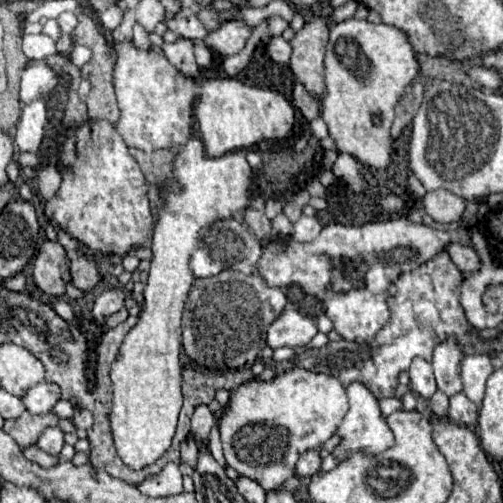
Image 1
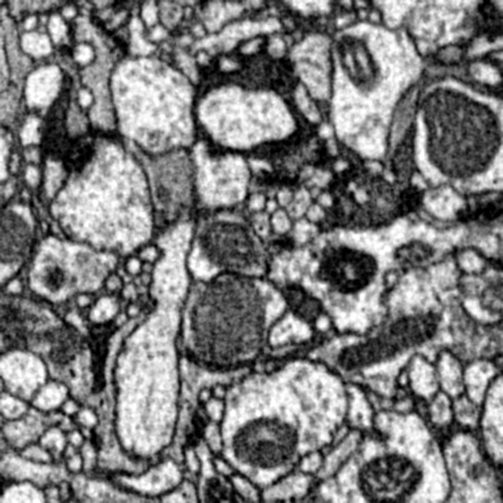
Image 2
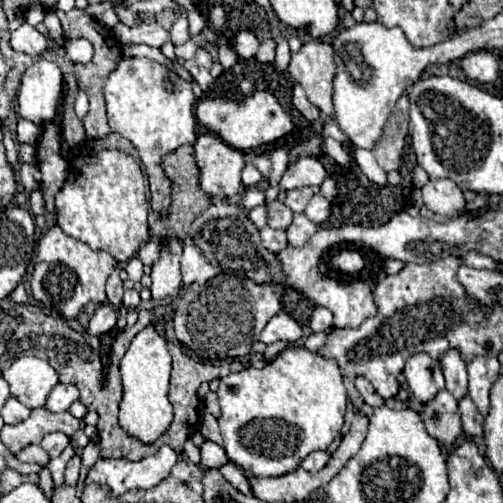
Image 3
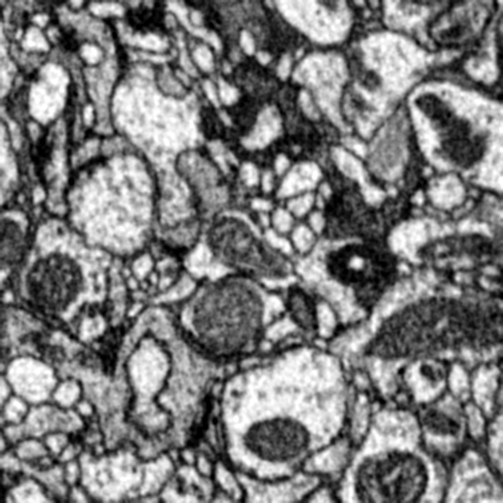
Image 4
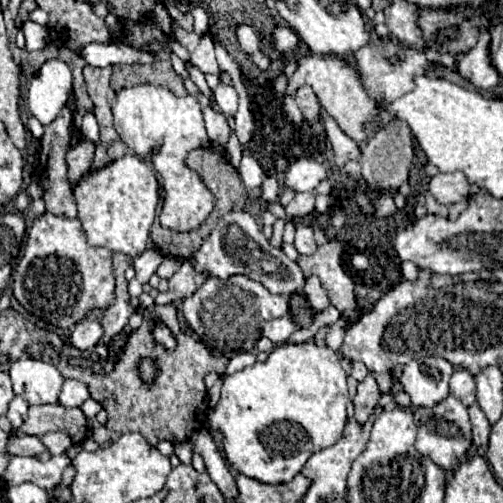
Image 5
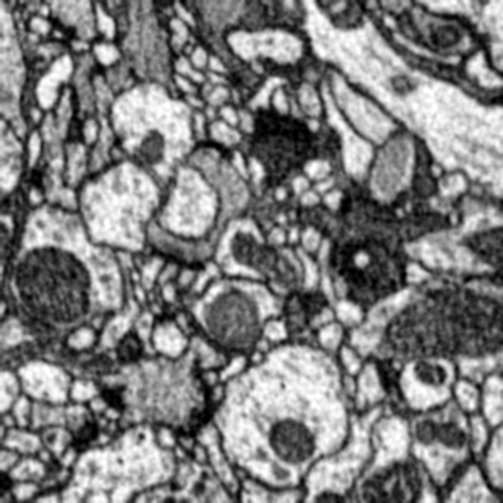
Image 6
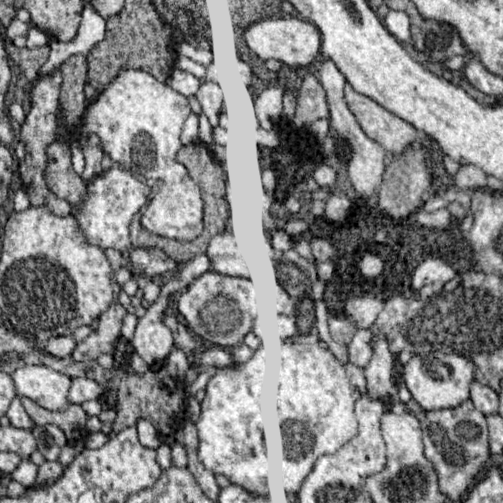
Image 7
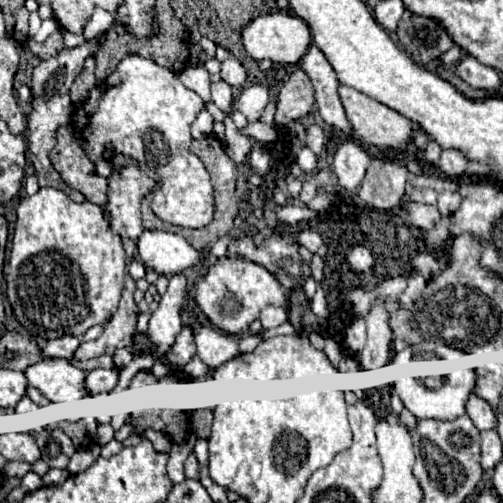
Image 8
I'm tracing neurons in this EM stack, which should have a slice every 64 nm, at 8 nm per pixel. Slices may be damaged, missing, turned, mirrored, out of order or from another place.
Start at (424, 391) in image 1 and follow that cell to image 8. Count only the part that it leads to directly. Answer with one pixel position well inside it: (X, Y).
(431, 386)

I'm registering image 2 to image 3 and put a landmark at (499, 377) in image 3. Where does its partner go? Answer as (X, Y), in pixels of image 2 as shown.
(498, 380)

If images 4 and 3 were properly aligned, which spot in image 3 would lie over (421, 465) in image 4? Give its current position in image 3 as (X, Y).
(421, 467)

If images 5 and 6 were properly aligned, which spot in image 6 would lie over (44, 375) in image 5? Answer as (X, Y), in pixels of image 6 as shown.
(45, 373)

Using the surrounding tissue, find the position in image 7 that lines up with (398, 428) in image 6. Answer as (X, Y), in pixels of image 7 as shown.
(409, 424)

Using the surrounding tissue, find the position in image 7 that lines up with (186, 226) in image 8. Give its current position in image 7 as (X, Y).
(173, 237)

